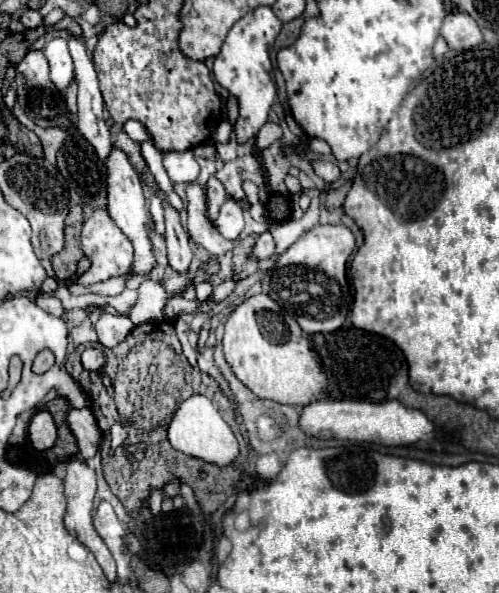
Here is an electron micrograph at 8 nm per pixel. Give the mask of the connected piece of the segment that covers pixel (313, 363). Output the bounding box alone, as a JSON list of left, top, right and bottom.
[224,293,326,407]

